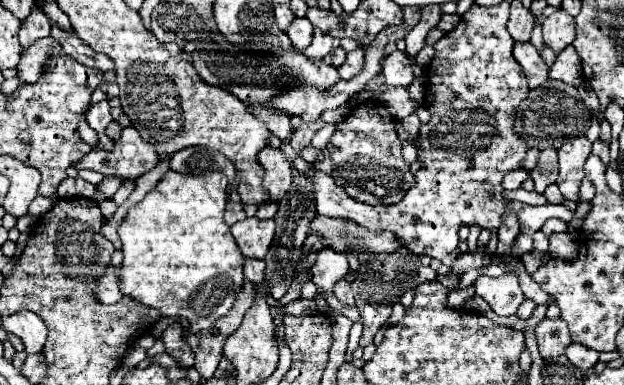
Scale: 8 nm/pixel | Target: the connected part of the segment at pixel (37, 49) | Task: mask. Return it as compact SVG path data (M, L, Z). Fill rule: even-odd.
M46 36L42 40L36 40L30 48L22 48L22 56L16 66L20 84L38 82L38 78L42 74L42 66L46 64L46 58L50 58L48 48L54 48L54 46L60 48L60 44L52 36Z

